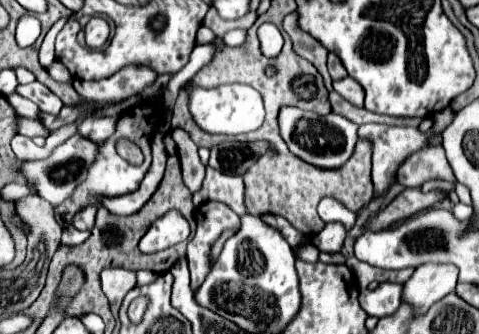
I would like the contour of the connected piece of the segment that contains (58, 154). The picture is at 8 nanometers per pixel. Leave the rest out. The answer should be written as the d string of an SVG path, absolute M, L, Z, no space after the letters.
M77 133L67 143L57 147L47 159L43 159L43 161L23 161L21 171L27 179L27 183L37 185L39 197L43 197L53 207L57 207L57 205L61 205L61 201L69 201L69 197L73 197L73 189L77 189L77 185L81 185L81 181L85 181L89 165L93 165L93 161L97 159L97 149L101 149L101 143L89 141L87 137L81 137Z

